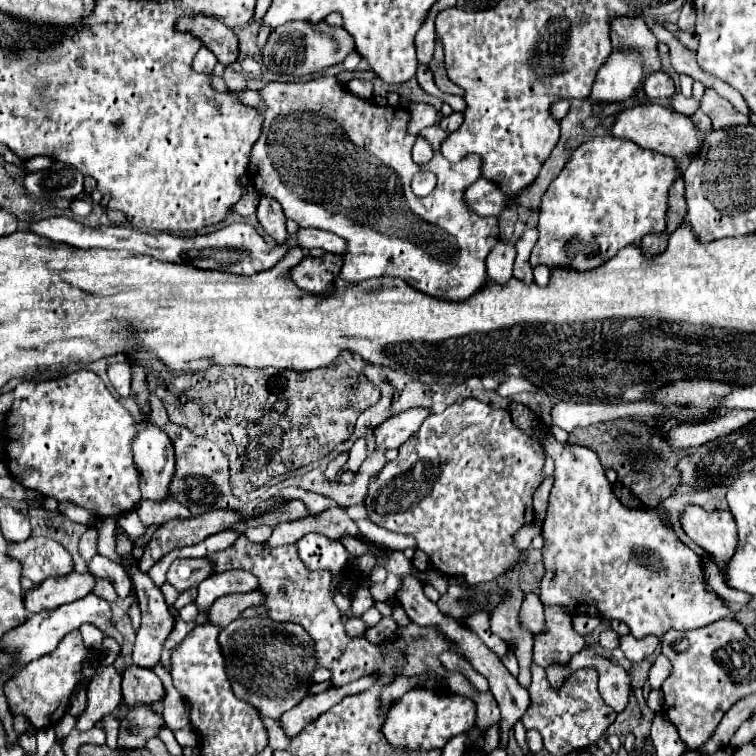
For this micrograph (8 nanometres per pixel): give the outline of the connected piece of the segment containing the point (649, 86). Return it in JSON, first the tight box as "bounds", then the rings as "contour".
{"bounds":[642,72,676,100],"contour":[[[656,72],[656,74],[648,76],[642,82],[642,86],[650,100],[664,100],[664,98],[670,98],[676,94],[676,86],[666,72]]]}

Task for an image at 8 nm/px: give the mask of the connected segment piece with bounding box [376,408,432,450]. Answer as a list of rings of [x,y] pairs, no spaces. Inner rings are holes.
[[[416,408],[384,420],[376,428],[376,448],[378,450],[400,448],[430,414],[432,414],[432,408]]]

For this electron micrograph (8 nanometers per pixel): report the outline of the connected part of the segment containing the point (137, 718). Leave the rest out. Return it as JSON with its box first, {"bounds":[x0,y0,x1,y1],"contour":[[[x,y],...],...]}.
{"bounds":[118,704,166,750],"contour":[[[138,704],[120,720],[118,746],[130,750],[144,748],[150,738],[158,736],[160,728],[166,728],[162,714],[154,712],[150,704]]]}

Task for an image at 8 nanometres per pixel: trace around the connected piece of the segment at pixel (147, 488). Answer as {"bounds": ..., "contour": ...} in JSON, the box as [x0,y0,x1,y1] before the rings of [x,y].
{"bounds":[132,420,174,502],"contour":[[[150,420],[142,422],[144,430],[140,430],[134,440],[132,440],[132,454],[134,454],[134,464],[140,470],[140,492],[144,500],[152,502],[162,502],[168,496],[168,482],[172,480],[172,470],[174,470],[174,448],[170,438],[156,428]]]}

